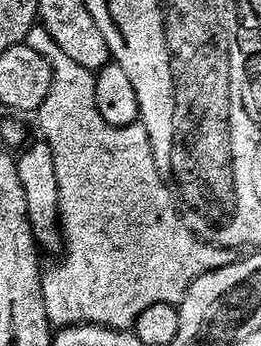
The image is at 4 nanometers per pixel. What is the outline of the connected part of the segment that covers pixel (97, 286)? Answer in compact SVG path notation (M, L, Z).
M35 25L29 31L27 40L29 47L35 49L49 60L49 68L53 70L53 81L51 89L47 89L47 97L43 105L35 112L37 123L41 126L40 138L45 140L51 147L56 165L57 184L59 185L59 227L63 232L63 248L65 247L65 260L58 265L54 271L46 270L42 274L43 297L46 301L46 313L49 321L53 325L100 325L102 327L112 327L114 329L129 329L137 322L137 315L147 309L147 305L156 303L180 304L181 298L185 295L186 289L195 282L203 273L214 271L216 267L221 267L224 263L230 262L231 255L224 247L215 247L205 240L197 238L193 230L179 214L179 208L169 188L161 179L161 174L157 172L157 166L153 160L153 150L149 144L149 134L143 124L138 121L126 127L112 127L99 117L99 109L95 105L95 85L94 76L83 65L75 65L63 49L55 43L55 37L47 31L44 25Z

